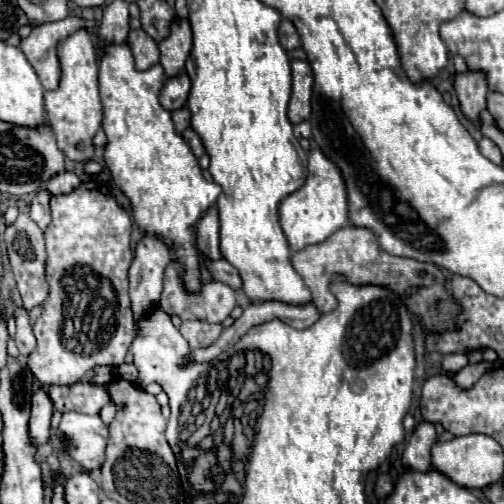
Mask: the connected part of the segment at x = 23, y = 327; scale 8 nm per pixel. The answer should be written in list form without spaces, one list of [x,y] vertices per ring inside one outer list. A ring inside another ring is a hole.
[[[16,308],[14,318],[16,318],[16,336],[14,338],[16,338],[18,350],[22,356],[28,356],[36,348],[36,338],[32,334],[28,312],[24,308]]]

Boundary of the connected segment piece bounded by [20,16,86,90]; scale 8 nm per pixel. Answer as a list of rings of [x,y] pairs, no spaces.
[[[68,16],[66,20],[36,26],[30,32],[30,36],[20,42],[20,50],[24,52],[24,56],[36,70],[36,74],[46,90],[58,88],[58,82],[60,82],[60,62],[58,62],[58,54],[56,54],[58,40],[70,36],[72,32],[76,32],[82,26],[86,26],[86,20]]]

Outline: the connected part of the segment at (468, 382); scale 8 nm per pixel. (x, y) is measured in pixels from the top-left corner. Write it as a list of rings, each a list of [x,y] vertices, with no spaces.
[[[480,362],[480,364],[474,364],[474,366],[466,366],[466,368],[462,368],[460,372],[456,372],[454,376],[452,376],[452,380],[456,382],[456,386],[460,388],[460,390],[468,390],[468,388],[472,388],[476,382],[478,382],[478,378],[486,372],[486,370],[490,370],[492,368],[492,364],[488,364],[488,362]]]

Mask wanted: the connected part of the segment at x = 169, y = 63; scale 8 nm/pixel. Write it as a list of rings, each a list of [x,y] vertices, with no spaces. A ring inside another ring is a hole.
[[[176,18],[170,36],[160,44],[160,64],[164,68],[164,76],[172,78],[184,70],[184,62],[192,50],[192,30],[188,20]]]

